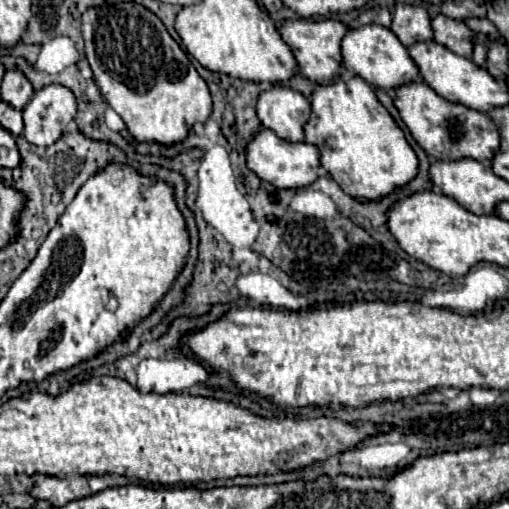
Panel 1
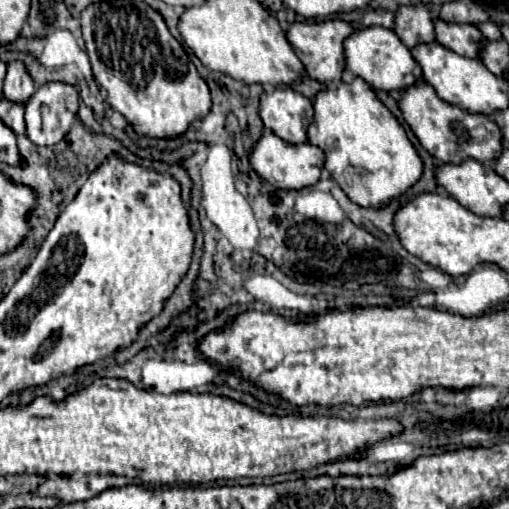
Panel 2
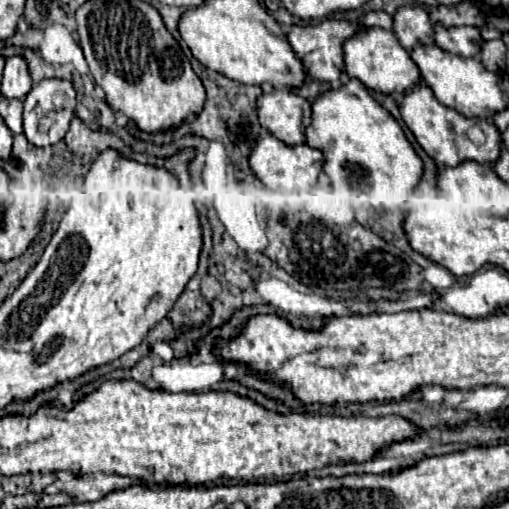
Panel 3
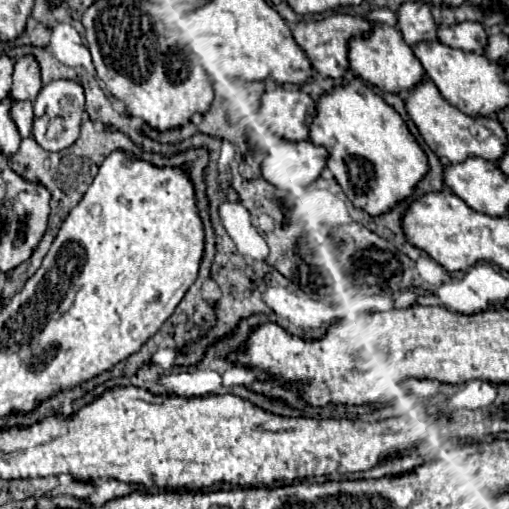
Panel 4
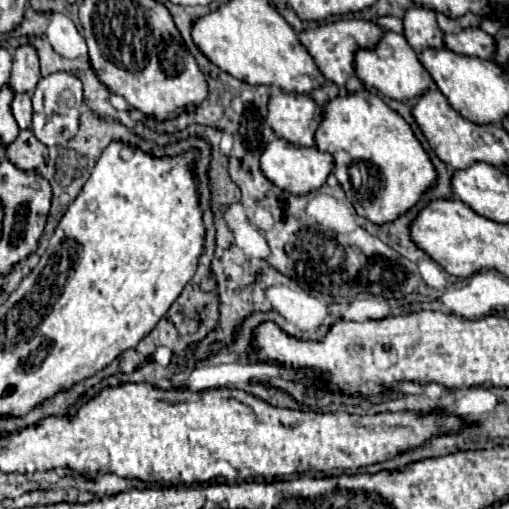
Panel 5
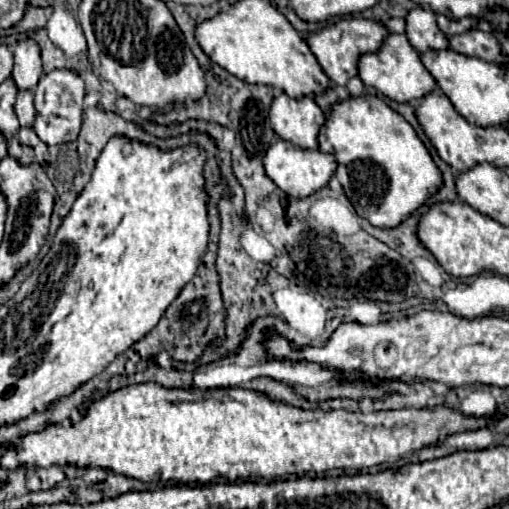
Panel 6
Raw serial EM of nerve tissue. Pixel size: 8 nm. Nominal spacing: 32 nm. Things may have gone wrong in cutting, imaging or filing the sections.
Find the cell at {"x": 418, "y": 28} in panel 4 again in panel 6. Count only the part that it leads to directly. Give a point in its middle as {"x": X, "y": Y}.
{"x": 422, "y": 31}

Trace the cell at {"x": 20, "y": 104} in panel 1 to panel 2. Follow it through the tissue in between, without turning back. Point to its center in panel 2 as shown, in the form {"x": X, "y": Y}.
{"x": 18, "y": 88}

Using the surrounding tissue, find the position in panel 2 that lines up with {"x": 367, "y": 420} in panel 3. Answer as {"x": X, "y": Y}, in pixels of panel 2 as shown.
{"x": 363, "y": 420}

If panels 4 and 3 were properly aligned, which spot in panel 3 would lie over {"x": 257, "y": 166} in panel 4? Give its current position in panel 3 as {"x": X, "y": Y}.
{"x": 249, "y": 161}

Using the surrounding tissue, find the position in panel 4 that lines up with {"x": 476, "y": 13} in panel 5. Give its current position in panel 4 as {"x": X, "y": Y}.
{"x": 473, "y": 8}

